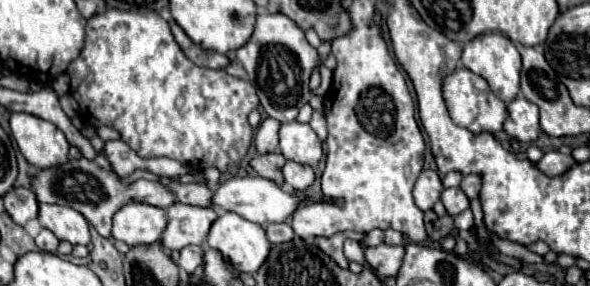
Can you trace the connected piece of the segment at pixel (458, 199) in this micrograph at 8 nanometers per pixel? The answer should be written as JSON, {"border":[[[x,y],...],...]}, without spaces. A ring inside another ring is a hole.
{"border":[[[461,187],[443,189],[441,201],[443,201],[443,205],[445,205],[445,209],[447,209],[447,213],[449,213],[451,217],[459,215],[463,209],[469,207],[469,199],[467,199],[467,195],[461,191]]]}

